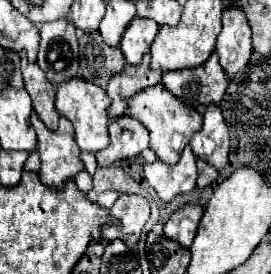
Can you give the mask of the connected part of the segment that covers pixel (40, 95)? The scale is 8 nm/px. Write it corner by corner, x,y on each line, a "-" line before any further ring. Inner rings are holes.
20,53
20,59
22,59
24,89
30,93
38,117
44,121
44,125
48,125
48,129
56,129
60,115
54,107
54,85
48,81
44,71
36,63
30,63
24,57
24,53

